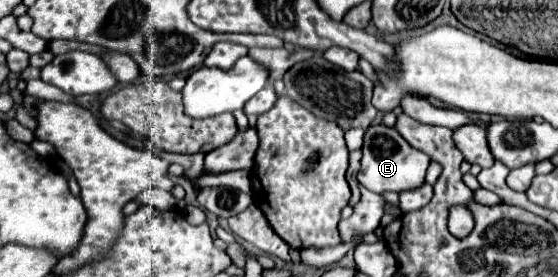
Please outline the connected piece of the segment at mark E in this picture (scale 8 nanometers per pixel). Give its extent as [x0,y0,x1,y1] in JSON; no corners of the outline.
[359,123,431,193]

